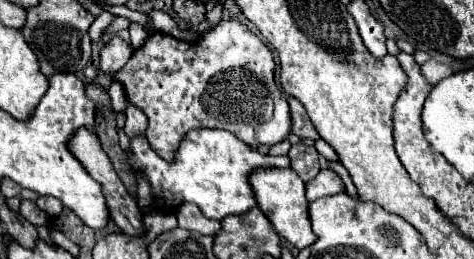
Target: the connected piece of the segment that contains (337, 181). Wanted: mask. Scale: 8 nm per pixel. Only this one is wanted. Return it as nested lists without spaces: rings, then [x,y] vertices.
[[[325,168],[311,182],[307,182],[307,200],[313,202],[313,200],[317,200],[321,196],[331,196],[335,192],[341,192],[343,188],[345,186],[343,186],[341,178],[333,170]]]

